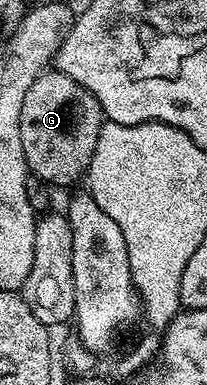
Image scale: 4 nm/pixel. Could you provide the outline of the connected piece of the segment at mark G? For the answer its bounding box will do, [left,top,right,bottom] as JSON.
[20,79,104,186]

